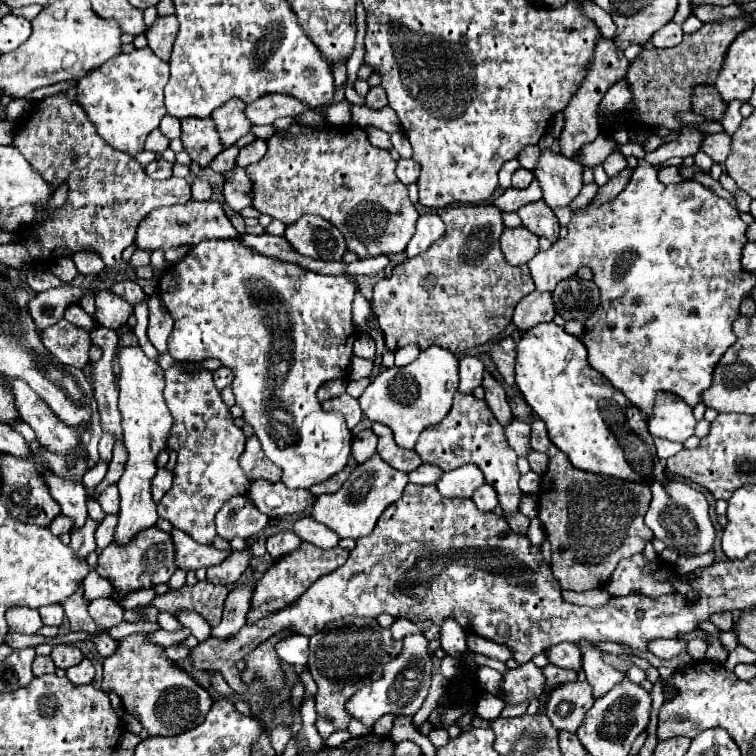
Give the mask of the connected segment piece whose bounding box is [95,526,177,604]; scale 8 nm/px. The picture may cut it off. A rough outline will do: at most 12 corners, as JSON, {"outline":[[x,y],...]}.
{"outline":[[145,530],[129,546],[101,550],[95,572],[113,600],[167,584],[171,534]]}

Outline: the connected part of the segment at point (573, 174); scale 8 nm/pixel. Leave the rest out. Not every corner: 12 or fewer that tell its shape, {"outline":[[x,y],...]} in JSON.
{"outline":[[545,148],[533,168],[551,208],[569,206],[585,166]]}

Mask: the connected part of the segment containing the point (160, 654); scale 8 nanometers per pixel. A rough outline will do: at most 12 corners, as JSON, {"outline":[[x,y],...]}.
{"outline":[[145,634],[117,640],[103,690],[149,736],[175,736],[213,704]]}

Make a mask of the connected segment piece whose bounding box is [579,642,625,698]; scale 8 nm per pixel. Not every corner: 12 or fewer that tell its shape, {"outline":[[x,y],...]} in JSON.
{"outline":[[579,642],[583,670],[601,698],[625,674],[603,660],[591,642]]}

